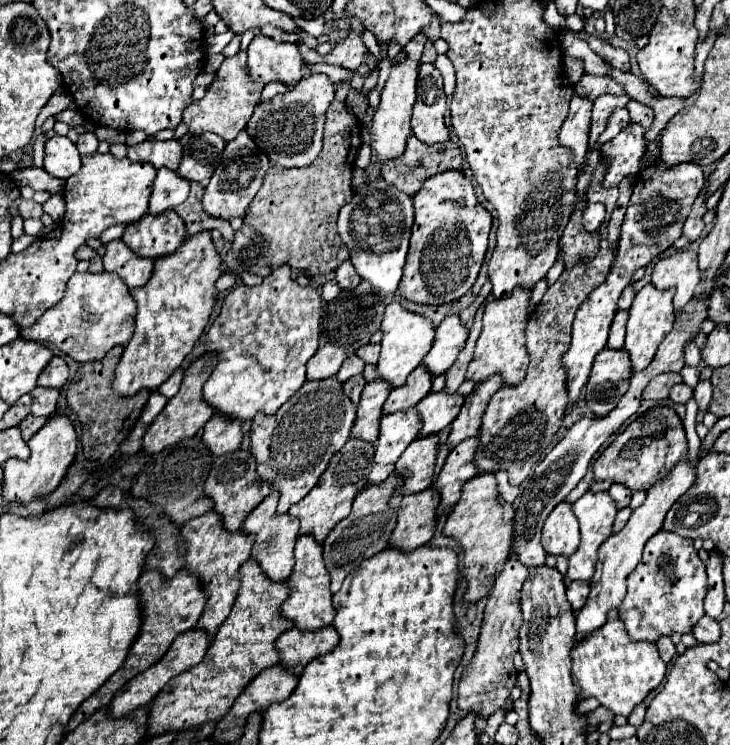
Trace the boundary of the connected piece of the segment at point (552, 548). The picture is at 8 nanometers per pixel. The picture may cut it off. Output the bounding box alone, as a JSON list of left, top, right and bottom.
[542,501,580,557]

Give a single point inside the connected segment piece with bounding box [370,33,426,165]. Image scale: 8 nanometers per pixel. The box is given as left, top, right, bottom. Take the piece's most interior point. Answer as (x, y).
(391, 126)

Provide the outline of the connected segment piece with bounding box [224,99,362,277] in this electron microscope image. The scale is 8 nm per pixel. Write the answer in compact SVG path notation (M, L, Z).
M334 99L326 111L324 147L320 157L316 159L316 163L312 163L312 167L306 167L306 169L280 167L278 173L282 173L282 183L276 181L276 183L264 185L262 181L260 191L248 205L248 211L244 215L244 225L236 231L234 245L224 259L224 267L232 271L234 275L242 275L250 271L260 277L266 277L280 265L290 265L294 269L306 271L308 277L314 277L314 275L328 275L338 265L342 265L348 259L348 249L340 243L340 235L336 231L336 219L338 219L340 207L344 207L344 203L352 199L352 169L354 169L354 161L356 161L360 145L362 145L362 137L360 137L360 123L356 115L346 107L346 103Z

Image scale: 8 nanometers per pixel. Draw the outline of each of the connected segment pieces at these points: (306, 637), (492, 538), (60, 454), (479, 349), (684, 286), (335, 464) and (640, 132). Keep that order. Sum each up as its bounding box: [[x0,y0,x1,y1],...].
[[276,625,340,675],[444,473,514,601],[4,413,78,503],[466,287,532,385],[652,251,700,309],[290,437,376,543],[600,125,646,185]]

